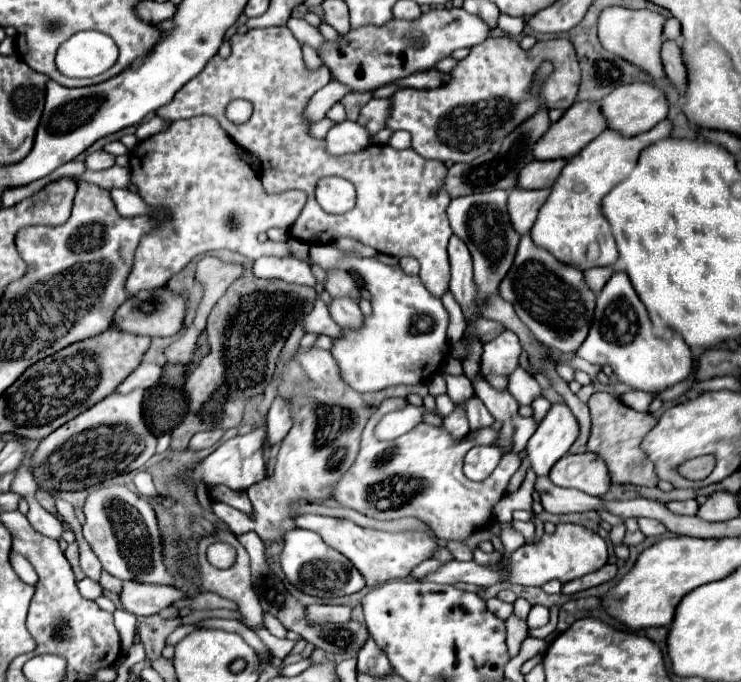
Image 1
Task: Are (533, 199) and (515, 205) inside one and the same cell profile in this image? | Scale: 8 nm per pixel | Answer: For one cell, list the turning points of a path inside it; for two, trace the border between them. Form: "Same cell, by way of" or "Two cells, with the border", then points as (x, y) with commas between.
Same cell, by way of (523, 200)

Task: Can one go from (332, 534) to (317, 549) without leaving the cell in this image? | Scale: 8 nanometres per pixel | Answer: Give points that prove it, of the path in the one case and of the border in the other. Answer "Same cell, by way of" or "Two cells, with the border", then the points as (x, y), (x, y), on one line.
Two cells, with the border (296, 527), (316, 532), (327, 546), (346, 556), (347, 560), (350, 560), (351, 564), (355, 565), (356, 571), (359, 571), (365, 579), (366, 587)

